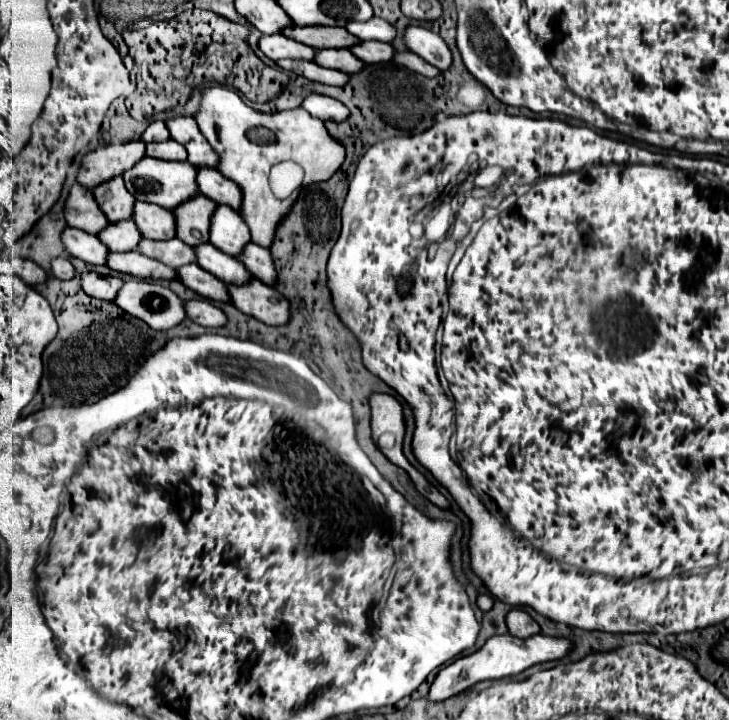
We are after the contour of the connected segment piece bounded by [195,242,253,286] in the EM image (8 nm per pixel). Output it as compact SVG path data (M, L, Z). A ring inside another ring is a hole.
M201 244L195 248L197 254L197 264L215 274L219 280L223 280L225 284L247 284L251 280L251 272L245 268L243 262L239 262L237 258L227 256L225 252L217 250L213 244Z

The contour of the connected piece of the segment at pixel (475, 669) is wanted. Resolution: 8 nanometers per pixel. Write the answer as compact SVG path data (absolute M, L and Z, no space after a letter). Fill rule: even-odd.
M491 636L477 652L469 654L469 656L463 656L463 658L457 658L455 662L451 662L449 666L445 666L431 690L429 690L429 700L431 702L441 702L441 700L447 700L467 688L471 688L473 684L481 682L481 680L495 680L495 678L505 678L505 676L515 676L523 670L527 670L529 666L533 664L541 664L541 662L549 662L549 660L559 660L563 658L567 652L571 650L571 642L569 640L563 640L563 638L549 638L549 636L531 636L527 640L521 640L521 638L515 638L515 636Z

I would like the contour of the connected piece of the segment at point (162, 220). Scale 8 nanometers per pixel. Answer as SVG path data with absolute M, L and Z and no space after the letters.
M135 202L135 224L149 240L171 240L177 236L175 232L175 214L159 208L155 204Z

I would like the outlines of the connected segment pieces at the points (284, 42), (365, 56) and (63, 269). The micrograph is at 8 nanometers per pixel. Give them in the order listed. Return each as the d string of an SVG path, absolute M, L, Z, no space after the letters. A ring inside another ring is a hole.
M283 34L279 36L263 36L259 42L261 52L271 58L271 60L281 60L281 58L293 58L293 60L315 60L315 50L307 48Z
M361 42L351 52L363 60L365 64L379 64L379 62L391 62L395 48L387 42Z
M59 258L59 260L53 260L53 276L59 278L59 280L71 280L75 278L75 268L73 264L67 260L67 258Z

